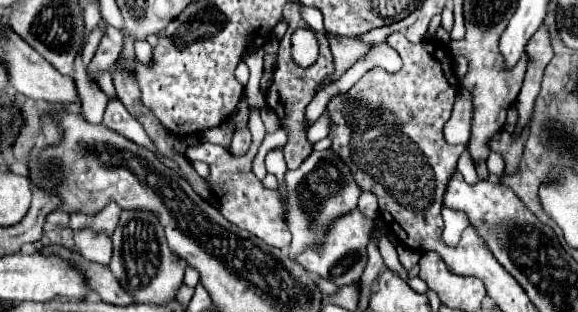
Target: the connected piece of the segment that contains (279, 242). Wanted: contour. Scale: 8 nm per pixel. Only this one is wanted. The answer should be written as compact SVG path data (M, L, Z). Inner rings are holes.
M254 110L250 114L250 132L252 132L254 140L244 156L234 156L230 152L224 152L222 146L208 144L208 142L204 142L196 148L188 148L186 156L192 160L202 160L210 166L210 174L206 176L206 182L210 184L210 188L214 192L218 192L220 206L222 206L220 212L228 222L236 224L242 230L252 232L254 236L258 236L260 240L264 240L266 244L270 244L274 248L286 248L290 244L290 230L286 230L286 224L282 222L282 204L280 204L278 192L266 190L262 186L262 182L252 174L252 160L266 136L266 130L264 130L258 110Z

